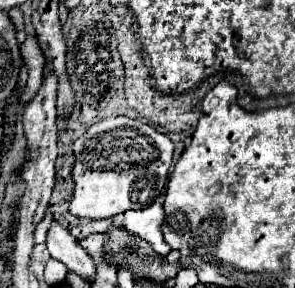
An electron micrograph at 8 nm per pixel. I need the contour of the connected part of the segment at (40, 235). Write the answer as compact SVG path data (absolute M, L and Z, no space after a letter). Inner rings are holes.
M48 207L46 213L44 213L44 217L42 217L42 221L36 225L36 231L34 231L34 241L36 243L44 243L46 241L46 233L48 233L50 223L52 223L52 211Z

